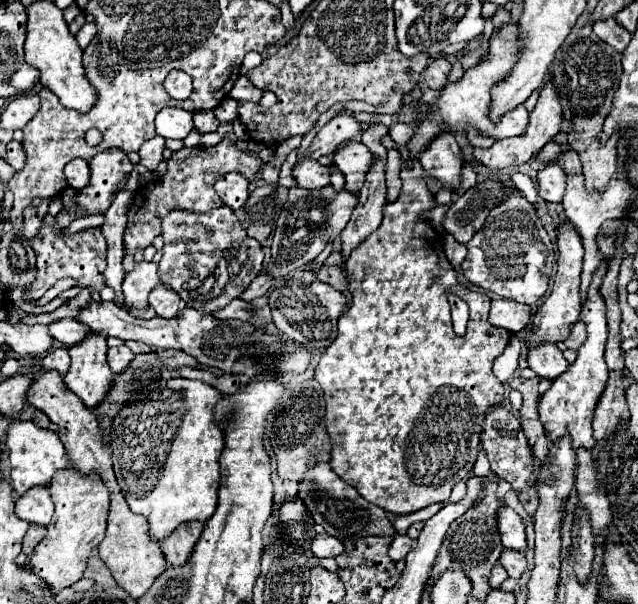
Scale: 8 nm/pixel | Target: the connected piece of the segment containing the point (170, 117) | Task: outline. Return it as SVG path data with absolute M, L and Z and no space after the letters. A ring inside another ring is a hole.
M166 107L156 115L156 133L164 139L184 139L192 131L192 113Z

